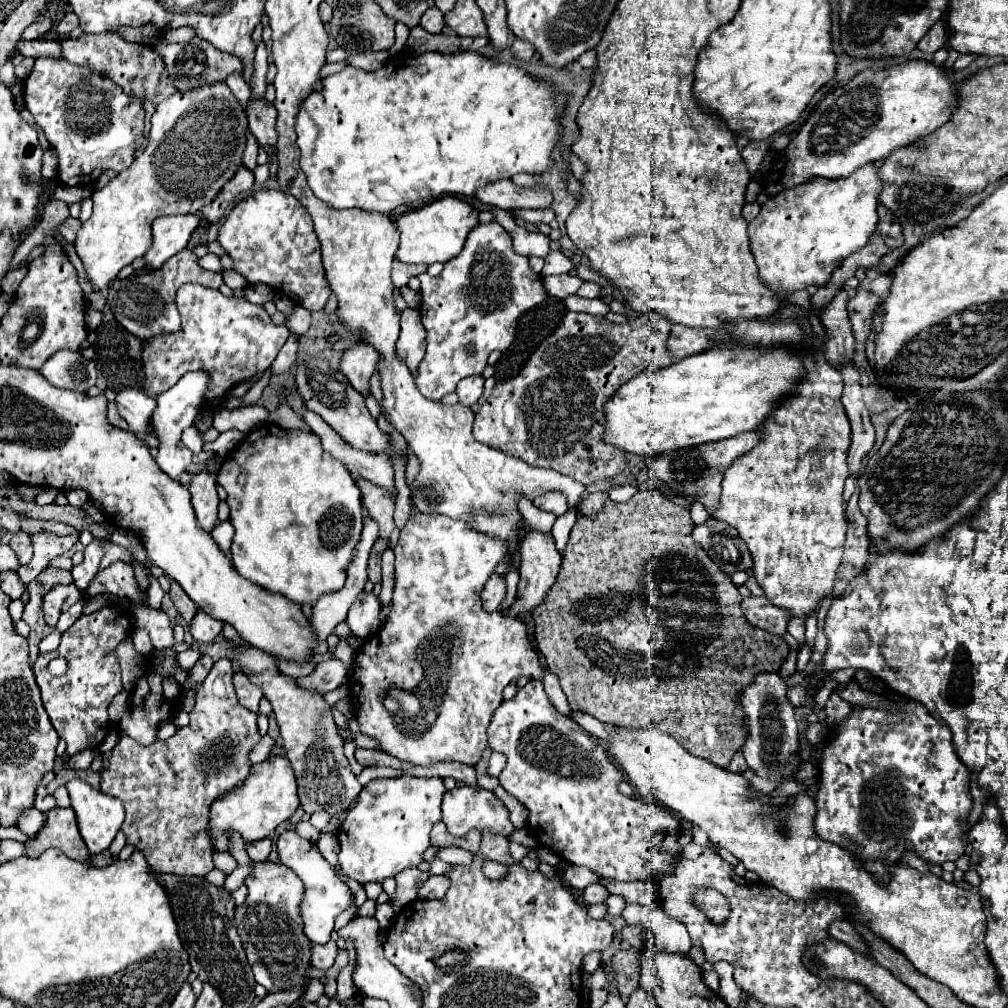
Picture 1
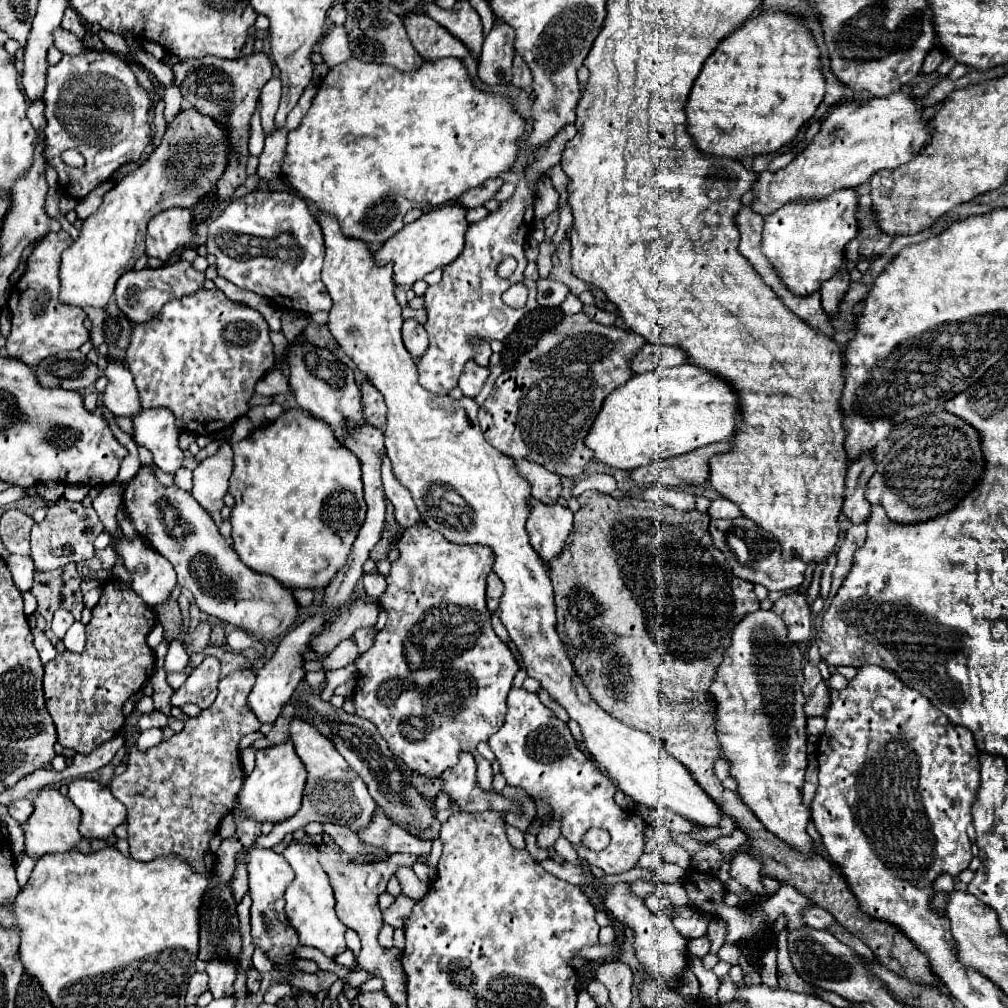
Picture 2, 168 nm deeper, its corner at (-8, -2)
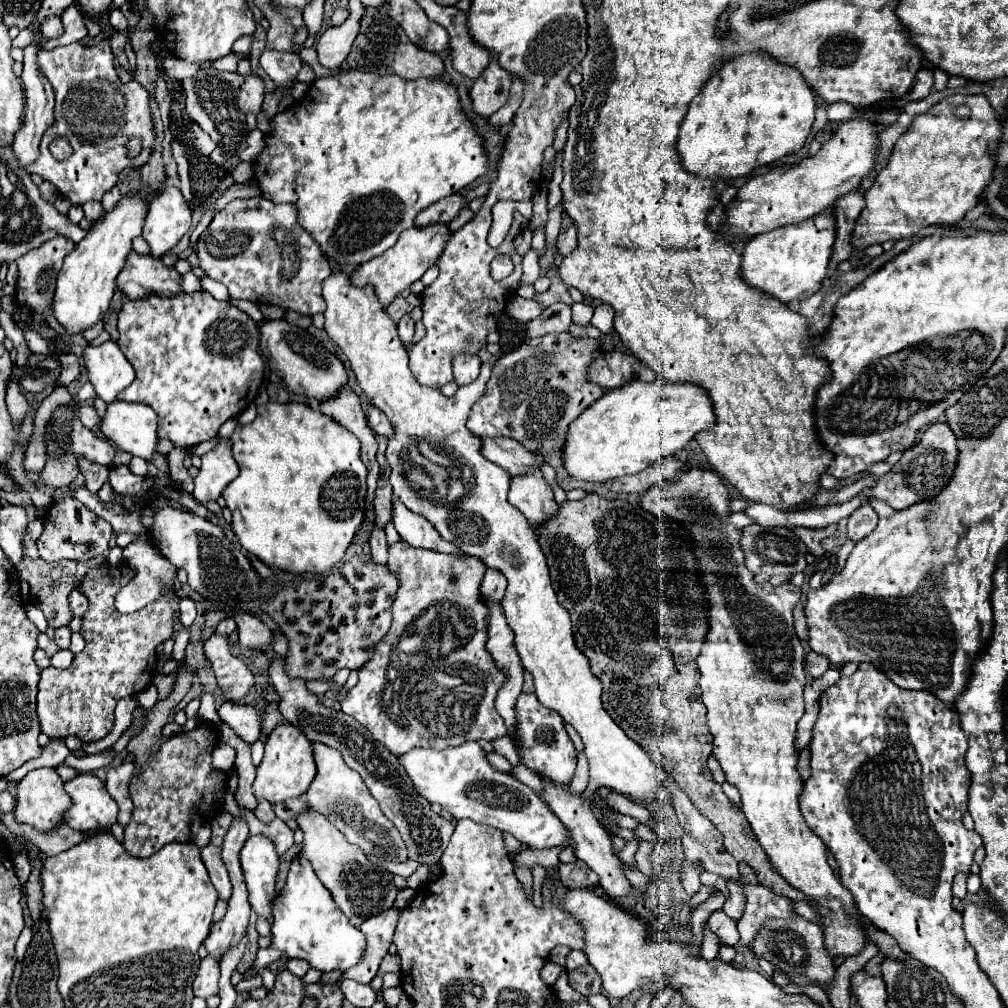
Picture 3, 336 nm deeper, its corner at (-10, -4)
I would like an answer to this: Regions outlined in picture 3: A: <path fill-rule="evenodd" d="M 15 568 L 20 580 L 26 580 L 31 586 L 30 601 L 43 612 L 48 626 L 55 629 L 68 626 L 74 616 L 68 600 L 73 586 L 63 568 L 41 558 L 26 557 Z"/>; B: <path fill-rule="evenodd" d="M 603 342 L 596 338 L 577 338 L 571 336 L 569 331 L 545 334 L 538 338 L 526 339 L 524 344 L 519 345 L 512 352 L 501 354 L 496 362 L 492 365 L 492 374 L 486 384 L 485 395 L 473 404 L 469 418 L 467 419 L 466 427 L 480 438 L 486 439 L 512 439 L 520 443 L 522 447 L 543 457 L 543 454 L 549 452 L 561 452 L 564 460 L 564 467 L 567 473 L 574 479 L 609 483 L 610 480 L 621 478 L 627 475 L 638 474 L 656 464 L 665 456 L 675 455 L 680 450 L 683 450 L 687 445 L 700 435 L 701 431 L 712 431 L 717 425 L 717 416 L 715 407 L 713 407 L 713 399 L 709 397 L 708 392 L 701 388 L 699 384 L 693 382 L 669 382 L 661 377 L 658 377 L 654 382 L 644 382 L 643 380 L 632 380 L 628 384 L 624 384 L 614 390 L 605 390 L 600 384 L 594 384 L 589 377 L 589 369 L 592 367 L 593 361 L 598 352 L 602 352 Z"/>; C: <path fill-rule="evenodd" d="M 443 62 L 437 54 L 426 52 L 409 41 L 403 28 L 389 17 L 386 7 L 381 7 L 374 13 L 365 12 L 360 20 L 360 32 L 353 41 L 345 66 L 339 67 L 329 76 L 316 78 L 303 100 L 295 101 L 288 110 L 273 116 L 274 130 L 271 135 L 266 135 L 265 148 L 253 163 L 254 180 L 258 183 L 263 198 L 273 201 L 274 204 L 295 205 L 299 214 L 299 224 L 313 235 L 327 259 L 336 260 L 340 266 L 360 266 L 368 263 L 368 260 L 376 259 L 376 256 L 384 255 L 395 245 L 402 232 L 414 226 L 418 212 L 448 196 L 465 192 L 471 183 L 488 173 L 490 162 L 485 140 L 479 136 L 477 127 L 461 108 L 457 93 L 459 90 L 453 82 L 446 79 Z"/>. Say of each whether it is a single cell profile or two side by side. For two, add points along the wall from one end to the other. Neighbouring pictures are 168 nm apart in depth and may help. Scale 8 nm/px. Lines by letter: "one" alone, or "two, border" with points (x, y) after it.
A: one
B: two, border (605, 390), (599, 399), (593, 401), (568, 426), (567, 441), (561, 450), (562, 452)
C: two, border (345, 66), (366, 71), (392, 72), (405, 79), (444, 76)

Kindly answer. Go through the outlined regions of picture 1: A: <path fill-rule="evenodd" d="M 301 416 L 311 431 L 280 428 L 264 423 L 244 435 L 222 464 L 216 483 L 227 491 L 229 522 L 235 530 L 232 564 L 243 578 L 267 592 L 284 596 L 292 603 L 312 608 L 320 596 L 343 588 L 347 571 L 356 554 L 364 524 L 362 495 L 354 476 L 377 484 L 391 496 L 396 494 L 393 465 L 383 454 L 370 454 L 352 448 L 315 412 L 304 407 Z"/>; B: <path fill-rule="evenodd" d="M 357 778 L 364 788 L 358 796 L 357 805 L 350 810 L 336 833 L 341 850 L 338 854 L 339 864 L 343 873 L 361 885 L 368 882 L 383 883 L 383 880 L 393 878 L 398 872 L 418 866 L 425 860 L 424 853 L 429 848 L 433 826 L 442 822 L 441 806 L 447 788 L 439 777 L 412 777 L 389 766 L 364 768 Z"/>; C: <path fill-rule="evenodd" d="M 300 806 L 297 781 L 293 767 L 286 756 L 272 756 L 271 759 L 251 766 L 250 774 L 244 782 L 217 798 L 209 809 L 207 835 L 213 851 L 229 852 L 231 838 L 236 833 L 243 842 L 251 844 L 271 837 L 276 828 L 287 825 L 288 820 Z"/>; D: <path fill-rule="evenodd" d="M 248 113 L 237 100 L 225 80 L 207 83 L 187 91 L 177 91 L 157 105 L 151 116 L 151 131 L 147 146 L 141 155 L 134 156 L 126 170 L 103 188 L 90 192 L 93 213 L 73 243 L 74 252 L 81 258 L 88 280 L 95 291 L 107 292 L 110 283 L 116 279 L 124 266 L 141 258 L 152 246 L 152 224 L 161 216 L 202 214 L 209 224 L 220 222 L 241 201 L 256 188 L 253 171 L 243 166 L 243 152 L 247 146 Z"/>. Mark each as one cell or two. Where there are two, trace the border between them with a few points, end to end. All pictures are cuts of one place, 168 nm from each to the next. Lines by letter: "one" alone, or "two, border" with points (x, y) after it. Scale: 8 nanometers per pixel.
A: two, border (309, 431), (319, 439), (322, 448), (338, 459), (353, 476)
B: two, border (403, 775), (376, 778), (364, 787)
C: one
D: two, border (242, 164), (221, 189), (200, 212)

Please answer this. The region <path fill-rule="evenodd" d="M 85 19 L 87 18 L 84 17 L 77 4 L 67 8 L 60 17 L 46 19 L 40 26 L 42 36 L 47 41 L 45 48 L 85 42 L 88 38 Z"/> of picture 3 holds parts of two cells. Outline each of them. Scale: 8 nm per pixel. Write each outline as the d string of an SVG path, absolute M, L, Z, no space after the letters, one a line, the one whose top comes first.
M77 4L71 5L60 16L64 28L63 34L55 40L46 40L45 48L55 48L55 46L65 46L75 42L85 42L88 38L85 19L87 18L80 11L80 7Z
M58 16L46 19L44 23L41 24L40 29L45 40L55 40L64 32L62 20L60 20Z

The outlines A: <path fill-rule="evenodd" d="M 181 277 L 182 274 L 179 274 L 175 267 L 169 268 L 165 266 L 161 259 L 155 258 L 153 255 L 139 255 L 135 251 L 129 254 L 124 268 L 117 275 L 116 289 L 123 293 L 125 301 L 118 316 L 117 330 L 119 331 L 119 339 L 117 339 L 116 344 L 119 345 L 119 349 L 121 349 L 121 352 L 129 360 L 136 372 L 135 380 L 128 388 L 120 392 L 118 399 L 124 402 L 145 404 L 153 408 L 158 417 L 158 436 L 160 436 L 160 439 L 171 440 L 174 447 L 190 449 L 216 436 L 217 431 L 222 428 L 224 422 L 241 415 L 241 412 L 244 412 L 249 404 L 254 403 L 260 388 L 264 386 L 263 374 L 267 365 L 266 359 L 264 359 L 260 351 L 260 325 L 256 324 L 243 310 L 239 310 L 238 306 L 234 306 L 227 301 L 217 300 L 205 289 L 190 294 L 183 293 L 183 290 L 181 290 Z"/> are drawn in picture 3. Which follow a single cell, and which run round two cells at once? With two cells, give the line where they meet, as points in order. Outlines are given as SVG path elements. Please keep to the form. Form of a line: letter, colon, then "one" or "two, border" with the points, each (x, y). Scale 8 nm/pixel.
A: two, border (182, 293), (173, 297), (151, 294), (145, 299), (125, 300)

